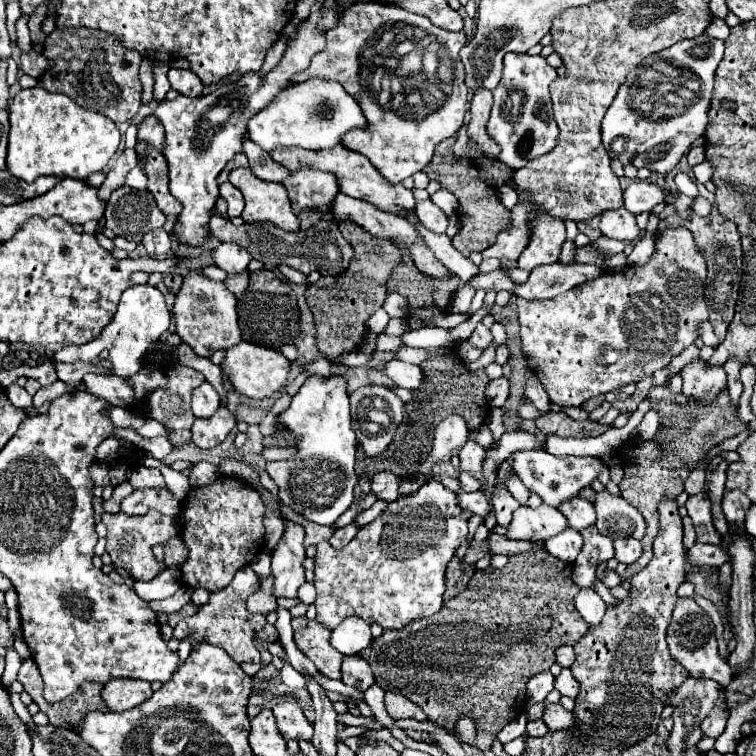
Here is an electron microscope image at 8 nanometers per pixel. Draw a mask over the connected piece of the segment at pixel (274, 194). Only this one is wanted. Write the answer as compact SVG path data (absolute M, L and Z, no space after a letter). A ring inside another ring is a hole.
M233 169L229 181L243 193L245 209L241 219L245 223L273 223L285 231L297 231L299 221L291 211L287 189L281 183L267 183L253 175L251 169Z

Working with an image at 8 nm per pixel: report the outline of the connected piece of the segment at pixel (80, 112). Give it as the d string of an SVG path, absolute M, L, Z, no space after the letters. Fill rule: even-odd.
M43 87L21 89L9 103L9 121L11 121L11 129L9 129L9 147L7 147L7 171L13 173L13 177L23 179L27 183L33 183L41 175L85 179L93 171L103 171L103 167L115 155L121 141L119 129L105 115L95 113L91 109L83 109L69 97L49 93Z

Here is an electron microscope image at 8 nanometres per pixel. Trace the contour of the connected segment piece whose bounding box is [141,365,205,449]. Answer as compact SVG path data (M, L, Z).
M169 365L165 369L165 377L167 377L167 385L149 393L149 401L145 401L145 409L141 409L141 413L165 425L165 429L169 431L169 441L177 449L191 443L191 427L195 421L191 411L191 393L205 381L205 377L185 365Z

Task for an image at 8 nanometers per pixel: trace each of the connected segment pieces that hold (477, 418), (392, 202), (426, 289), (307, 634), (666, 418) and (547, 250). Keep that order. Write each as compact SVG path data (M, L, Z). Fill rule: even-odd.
M443 353L437 357L427 359L421 363L425 373L425 385L417 391L417 399L407 403L407 421L403 421L393 437L389 449L375 459L363 457L365 453L357 451L357 475L365 479L373 479L373 475L387 471L397 477L411 477L417 467L429 457L433 447L433 429L447 417L457 414L464 418L469 430L474 430L485 421L487 417L487 403L485 403L485 385L489 383L487 373L481 369L477 373L469 373L463 367L463 361L455 353Z
M341 145L329 149L329 151L305 151L305 149L273 149L271 153L271 159L277 161L279 165L283 165L285 169L299 169L299 167L315 167L315 169L321 169L321 171L331 171L337 175L337 181L339 181L339 187L345 195L349 197L355 197L355 199L363 199L371 205L375 205L377 209L381 211L387 211L387 213L393 213L393 215L401 215L401 217L407 217L411 211L415 211L415 197L413 197L413 191L411 189L405 189L401 183L399 185L389 185L389 181L369 163L369 159L361 153L355 153L355 151L349 151Z
M401 245L403 261L391 271L387 279L387 289L397 291L399 295L409 299L409 317L419 319L423 325L433 325L433 317L447 313L447 303L451 295L459 287L459 277L451 277L447 281L433 279L425 273L419 273L413 265L405 245Z
M297 617L291 621L291 627L293 627L293 637L295 637L295 645L315 663L315 667L319 669L319 673L323 673L325 677L329 679L341 679L341 661L343 661L343 655L333 649L329 645L329 635L331 631L323 625L319 625L317 621L309 621L307 617Z
M727 391L717 399L715 405L701 405L701 403L689 403L683 401L681 395L671 395L669 399L651 399L651 407L659 411L659 421L663 425L661 429L661 449L655 441L649 443L641 443L641 445L633 445L629 443L627 449L631 449L633 455L625 455L621 453L621 467L625 471L619 489L621 489L621 497L631 503L635 509L639 509L639 513L645 517L647 523L647 533L643 537L643 555L639 557L637 563L629 565L621 579L631 579L635 573L639 573L641 569L647 567L647 563L653 557L653 539L657 537L659 531L659 519L657 519L657 503L663 497L677 497L679 493L683 493L683 483L689 477L689 471L693 471L699 461L705 457L705 453L719 445L721 441L735 437L737 433L741 433L743 429L747 429L747 425L743 425L737 419L737 409L731 407Z
M539 213L533 223L533 237L523 255L519 257L517 265L525 271L533 271L539 265L549 265L557 261L557 255L561 255L561 245L565 239L565 223L559 219L547 217L545 213Z

